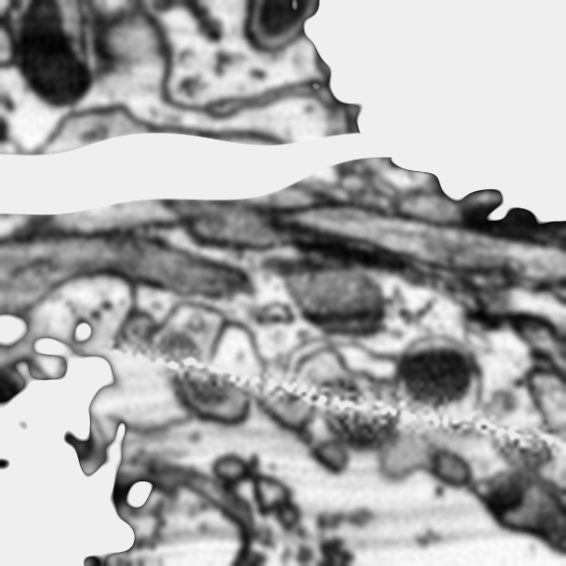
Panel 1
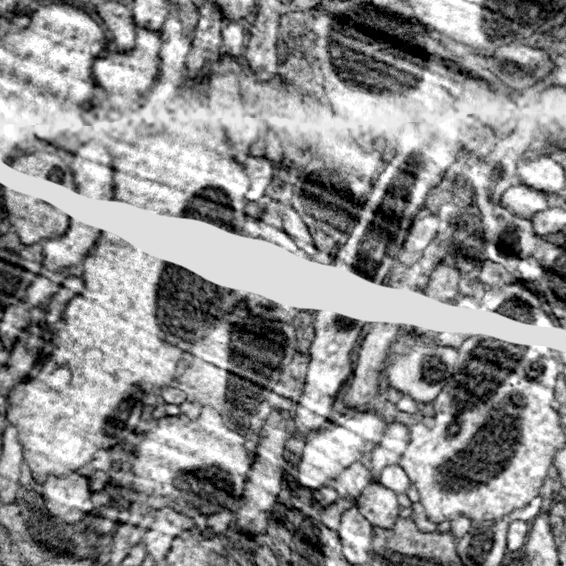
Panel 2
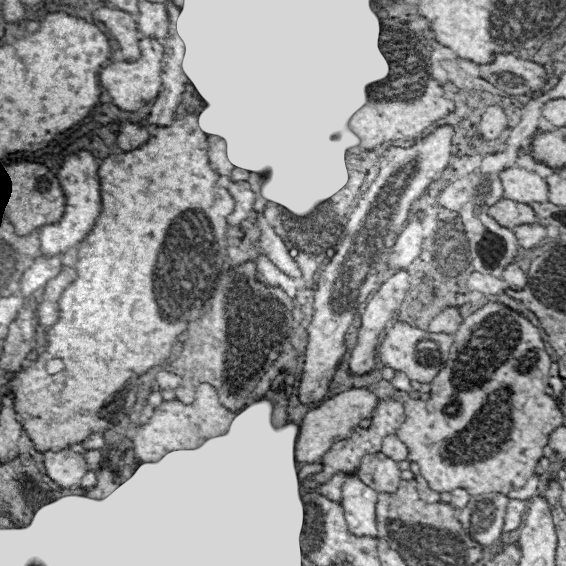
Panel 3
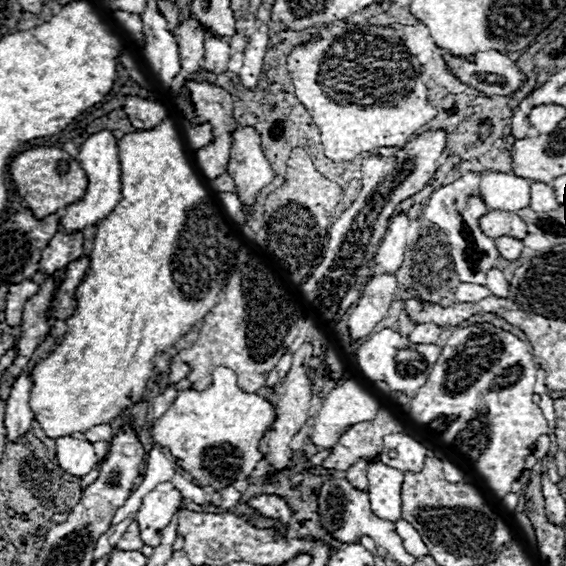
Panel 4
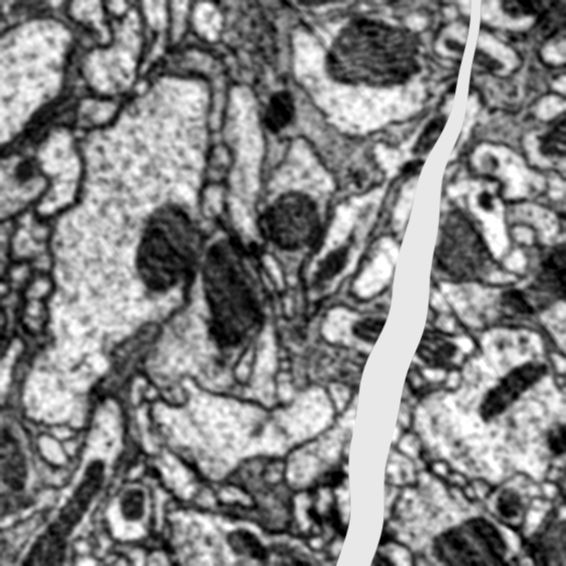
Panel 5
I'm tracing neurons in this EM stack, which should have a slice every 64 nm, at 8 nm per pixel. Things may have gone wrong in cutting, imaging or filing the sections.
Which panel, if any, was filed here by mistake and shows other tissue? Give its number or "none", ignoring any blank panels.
1

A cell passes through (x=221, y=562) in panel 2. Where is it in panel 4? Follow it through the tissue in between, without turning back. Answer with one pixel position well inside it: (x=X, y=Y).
(x=218, y=540)

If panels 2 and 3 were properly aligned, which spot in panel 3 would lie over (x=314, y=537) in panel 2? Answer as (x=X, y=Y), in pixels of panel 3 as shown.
(x=313, y=510)

